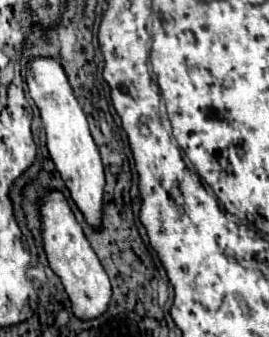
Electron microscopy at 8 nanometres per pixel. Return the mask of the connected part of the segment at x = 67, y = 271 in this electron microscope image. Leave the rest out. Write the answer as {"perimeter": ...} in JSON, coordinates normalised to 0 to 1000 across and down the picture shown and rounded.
{"perimeter":[[[223,567],[178,573],[156,608],[156,703],[164,703],[164,739],[178,757],[178,780],[193,804],[223,822],[260,893],[268,923],[297,953],[342,953],[401,923],[416,858],[409,828],[394,804],[379,798],[357,751],[342,745],[327,709],[305,691],[297,662],[275,650],[275,632],[260,626],[260,608],[245,602],[238,579]]]}

